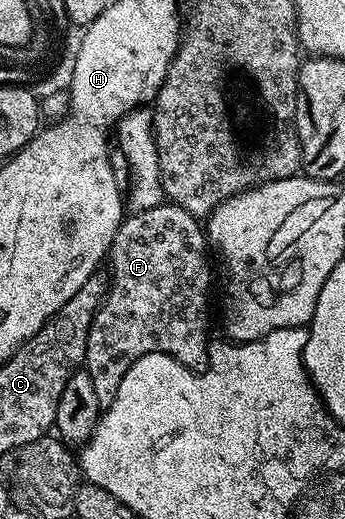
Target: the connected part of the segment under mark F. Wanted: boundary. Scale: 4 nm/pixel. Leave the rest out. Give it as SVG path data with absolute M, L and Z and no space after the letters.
M163 202L157 204L152 210L136 212L127 215L122 221L122 225L116 230L116 238L112 242L108 253L108 291L105 300L98 306L98 313L94 315L94 320L90 323L88 330L88 346L86 347L86 362L84 370L92 378L92 387L96 389L96 398L104 405L110 405L112 398L116 398L116 390L120 386L120 378L128 374L128 366L136 362L144 354L168 354L175 358L181 358L186 367L193 372L204 372L210 367L212 359L212 339L210 340L210 260L206 257L208 253L208 241L203 225L199 217L192 215L188 210L181 208L178 204Z

